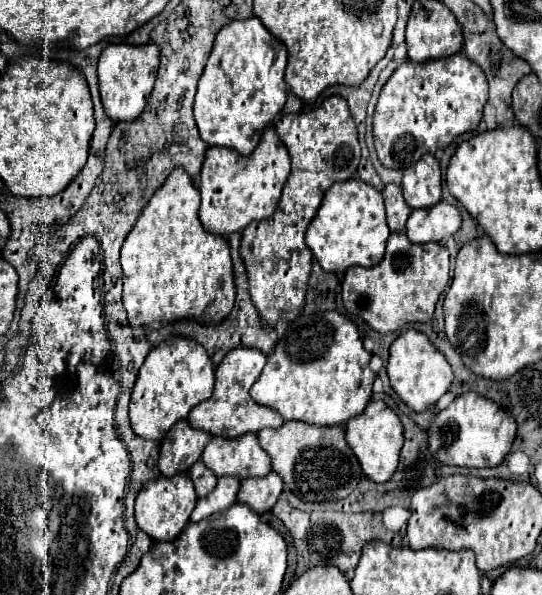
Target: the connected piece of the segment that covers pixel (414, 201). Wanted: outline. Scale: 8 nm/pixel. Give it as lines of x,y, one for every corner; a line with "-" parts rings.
424,155
416,165
404,171
404,199
412,209
432,207
442,197
442,173
434,155

